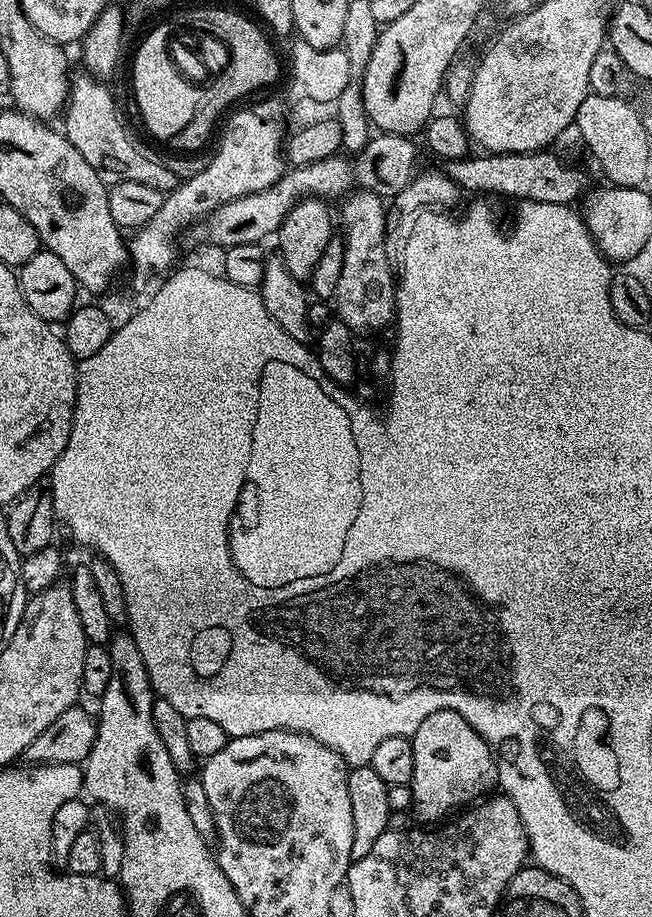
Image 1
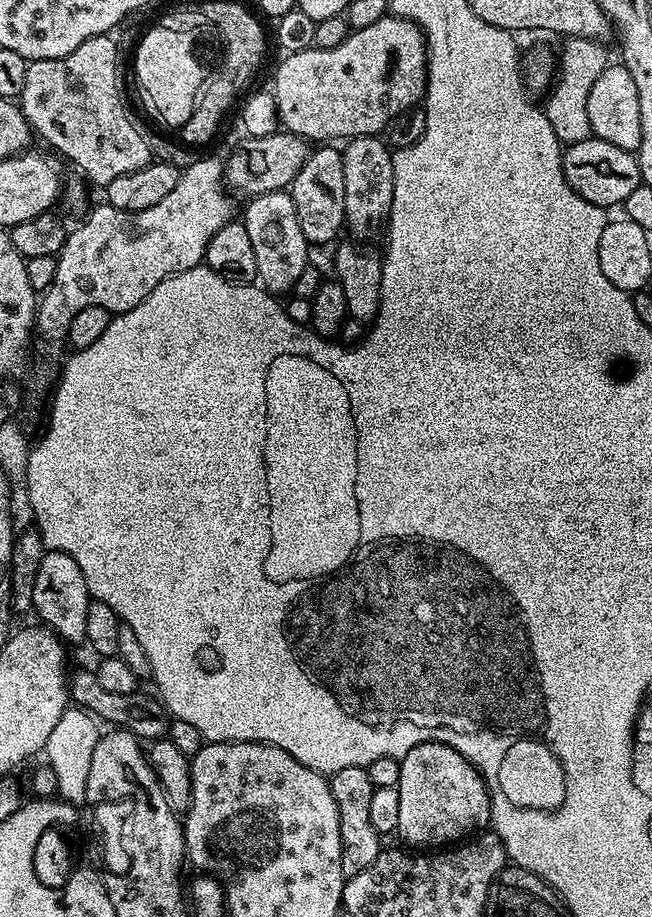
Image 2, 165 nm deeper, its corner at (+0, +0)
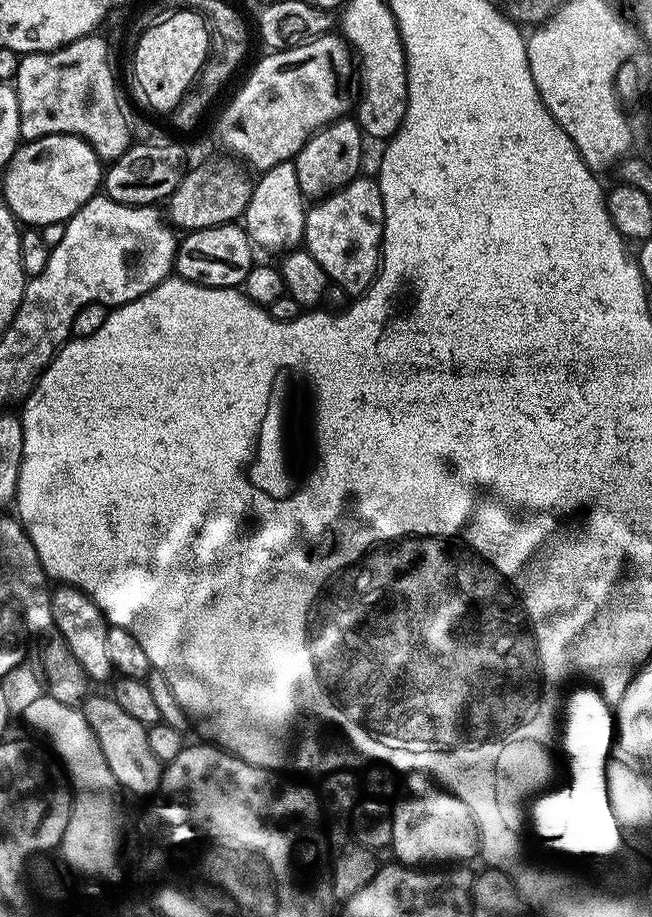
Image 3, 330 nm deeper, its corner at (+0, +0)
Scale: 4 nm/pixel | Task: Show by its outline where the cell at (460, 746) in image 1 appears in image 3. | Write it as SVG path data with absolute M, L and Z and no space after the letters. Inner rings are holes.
M435 783L420 784L413 796L405 800L395 801L392 809L394 834L390 845L395 859L401 864L409 866L427 865L427 860L444 860L440 862L472 862L480 856L480 831L478 822L462 802L449 792L447 788Z

